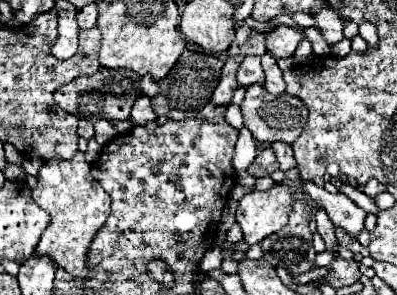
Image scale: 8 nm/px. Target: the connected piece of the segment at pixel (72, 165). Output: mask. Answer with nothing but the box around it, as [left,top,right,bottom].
[32,153,110,279]

